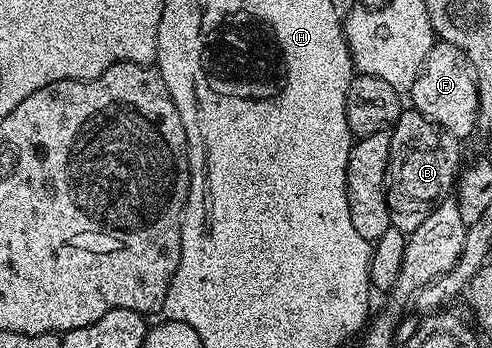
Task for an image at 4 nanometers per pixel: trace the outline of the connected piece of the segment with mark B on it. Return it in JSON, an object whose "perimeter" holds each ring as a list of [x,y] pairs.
{"perimeter":[[[416,110],[402,111],[394,121],[389,138],[389,161],[385,175],[385,201],[389,204],[389,223],[404,234],[415,231],[423,218],[435,210],[454,191],[462,165],[458,137],[433,124]]]}

